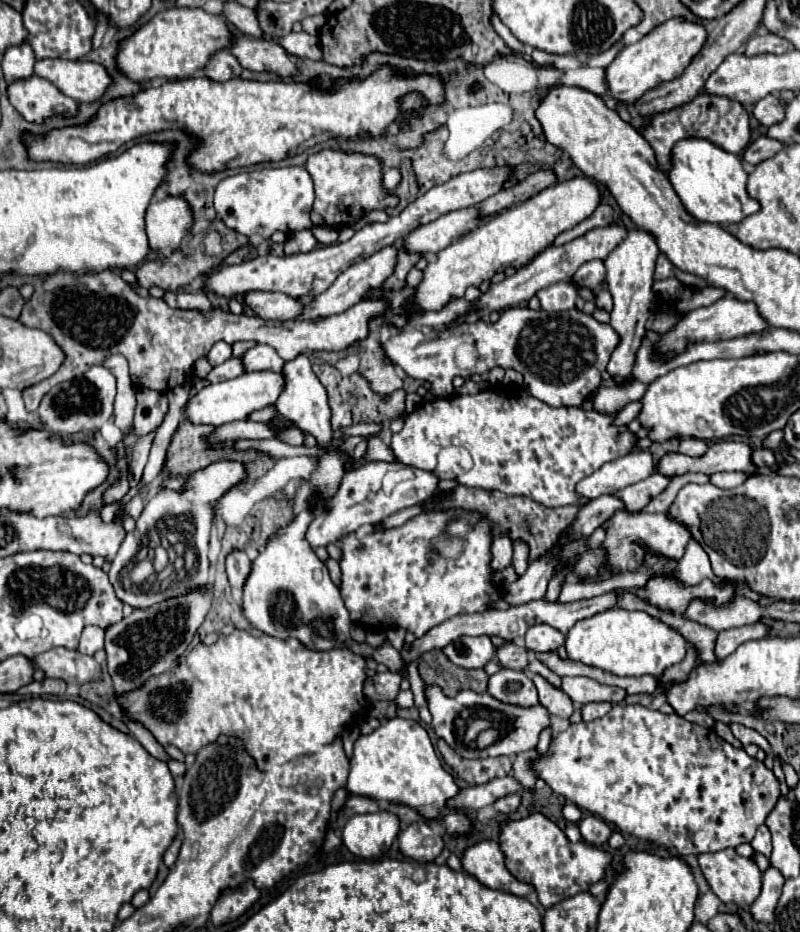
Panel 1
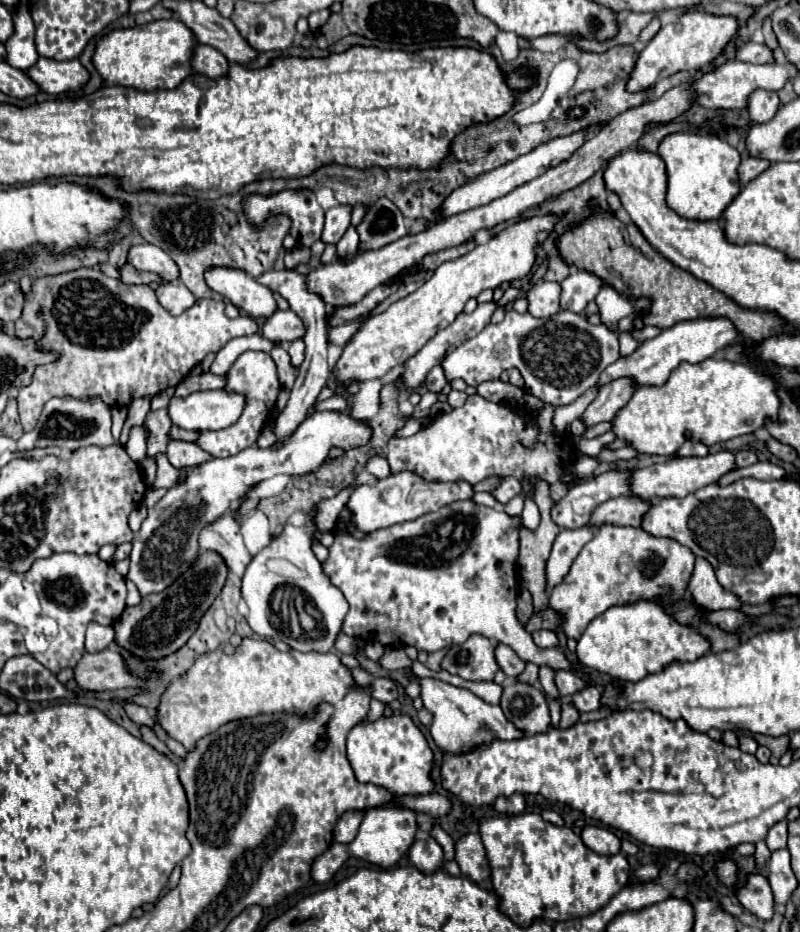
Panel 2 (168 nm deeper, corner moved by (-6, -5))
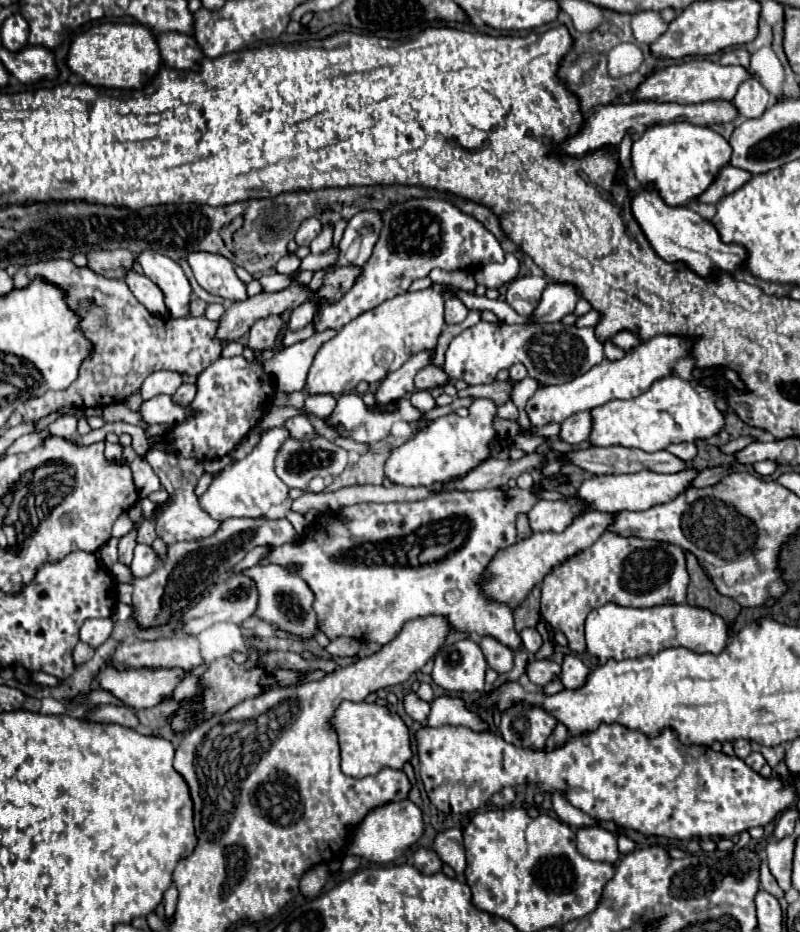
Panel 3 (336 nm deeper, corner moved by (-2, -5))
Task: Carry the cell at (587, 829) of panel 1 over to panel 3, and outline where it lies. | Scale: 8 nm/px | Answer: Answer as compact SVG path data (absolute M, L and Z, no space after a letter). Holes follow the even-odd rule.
M580 827L576 831L578 851L592 861L616 863L620 857L616 835L604 827Z

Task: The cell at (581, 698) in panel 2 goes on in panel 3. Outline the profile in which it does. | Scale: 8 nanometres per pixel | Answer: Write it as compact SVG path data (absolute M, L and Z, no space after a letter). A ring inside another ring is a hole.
M568 655L564 659L560 681L564 683L566 689L570 689L570 691L580 689L586 683L588 675L590 675L590 669L584 665L584 661L580 661L578 657L572 657L572 655Z

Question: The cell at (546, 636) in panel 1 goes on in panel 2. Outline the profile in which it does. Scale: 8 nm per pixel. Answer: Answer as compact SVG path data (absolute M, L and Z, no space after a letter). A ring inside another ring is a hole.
M544 629L544 631L534 631L534 633L532 633L532 639L534 639L534 643L536 643L538 647L542 647L542 649L546 649L546 647L558 647L558 637L556 637L556 633L554 633L554 631L548 631L548 629Z

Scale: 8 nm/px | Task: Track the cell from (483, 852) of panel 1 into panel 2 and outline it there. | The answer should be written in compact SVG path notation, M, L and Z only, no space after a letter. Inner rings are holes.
M468 833L456 841L454 847L454 859L462 871L464 877L472 879L474 883L482 883L490 877L490 865L484 855L484 845L480 841L480 835Z

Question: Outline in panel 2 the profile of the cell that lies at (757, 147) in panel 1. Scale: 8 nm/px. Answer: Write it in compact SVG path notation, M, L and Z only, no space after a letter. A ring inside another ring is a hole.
M744 157L740 167L738 167L738 179L740 179L740 185L746 185L750 183L754 177L758 177L764 169L768 169L770 163L764 161L764 159L756 159L756 157Z

